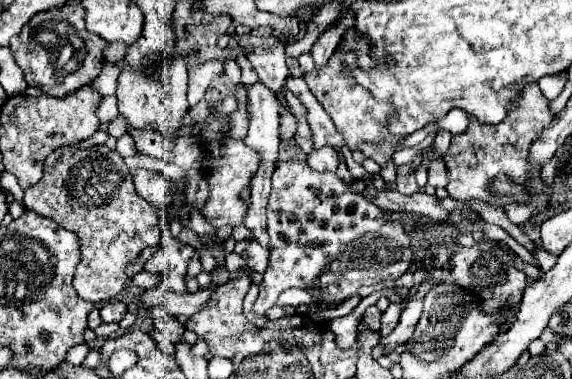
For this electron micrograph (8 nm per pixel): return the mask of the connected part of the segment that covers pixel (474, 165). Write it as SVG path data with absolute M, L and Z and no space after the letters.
M538 85L526 87L522 91L518 103L508 111L506 119L498 125L486 125L480 123L474 115L468 117L470 125L464 133L452 137L452 145L444 157L444 163L450 173L450 183L446 185L450 197L458 201L480 201L488 203L492 207L504 207L510 203L518 203L516 197L506 195L506 193L496 193L490 191L490 183L500 175L508 175L516 185L524 187L528 191L528 205L534 203L542 193L550 199L554 193L554 187L548 185L542 179L542 167L534 167L530 163L530 145L542 135L542 131L552 123L554 113L550 111L550 101L542 95Z

